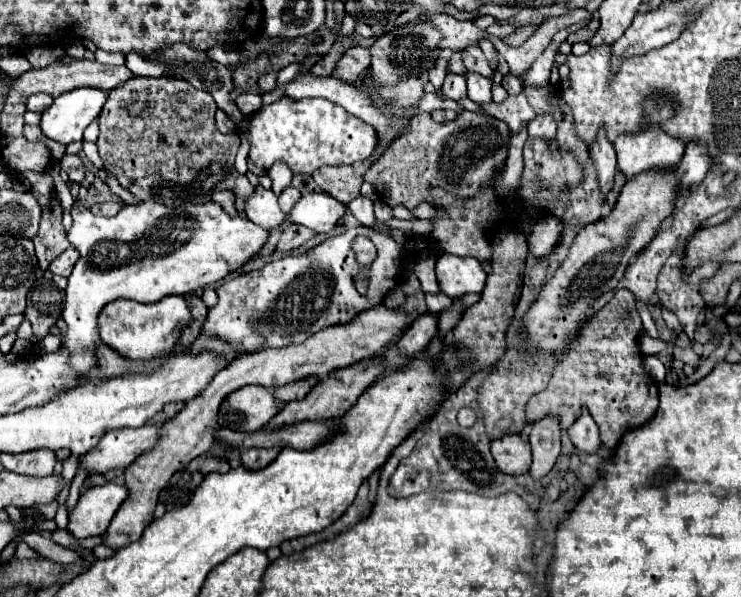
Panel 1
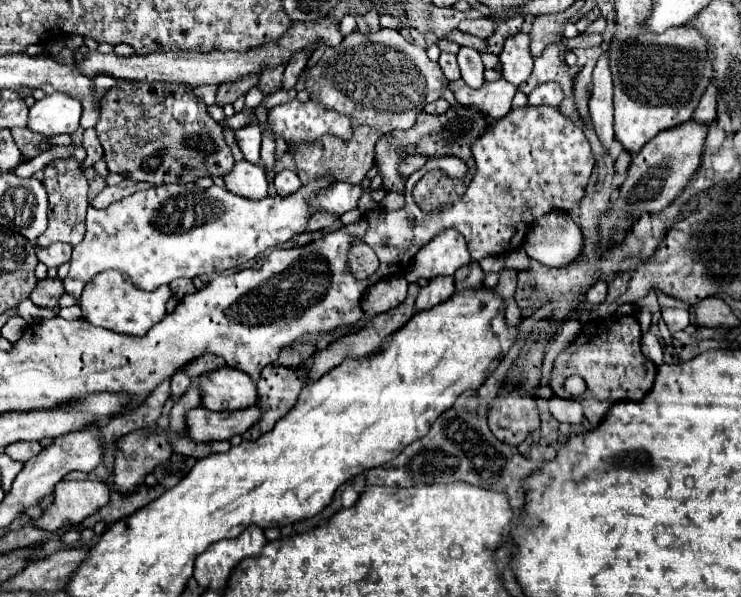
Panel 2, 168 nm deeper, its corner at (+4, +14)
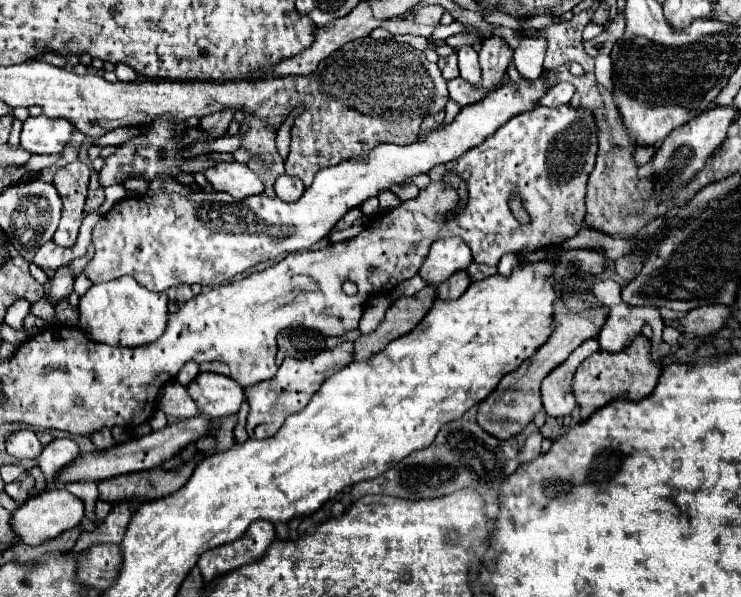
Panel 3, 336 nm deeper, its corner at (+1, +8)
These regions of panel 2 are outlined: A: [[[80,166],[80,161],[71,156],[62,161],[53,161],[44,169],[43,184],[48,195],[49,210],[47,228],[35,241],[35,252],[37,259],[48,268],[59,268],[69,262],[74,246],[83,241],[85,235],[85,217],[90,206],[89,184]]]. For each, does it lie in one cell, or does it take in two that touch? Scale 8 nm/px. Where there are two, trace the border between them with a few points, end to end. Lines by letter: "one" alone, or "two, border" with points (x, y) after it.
A: two, border (35, 244), (46, 246), (61, 241), (67, 243), (72, 248)

